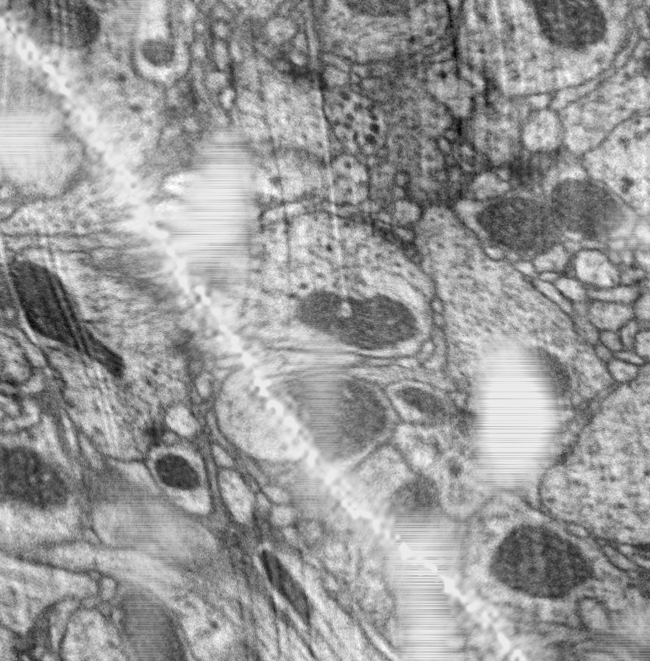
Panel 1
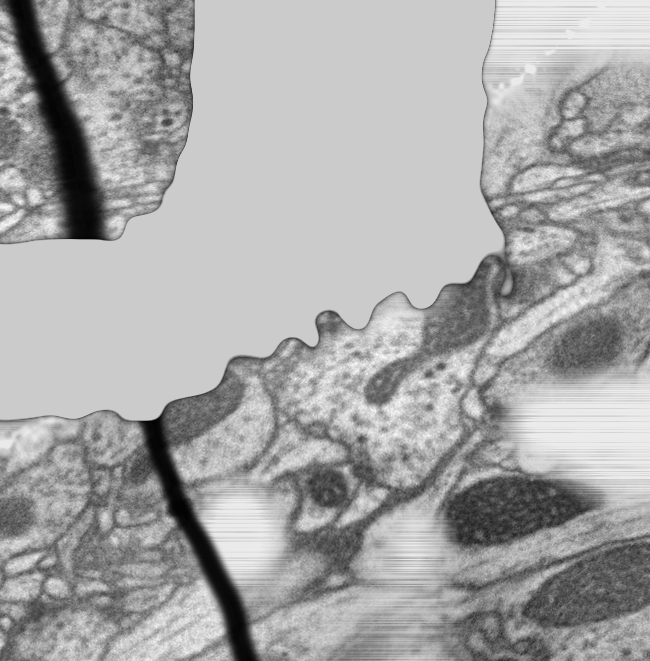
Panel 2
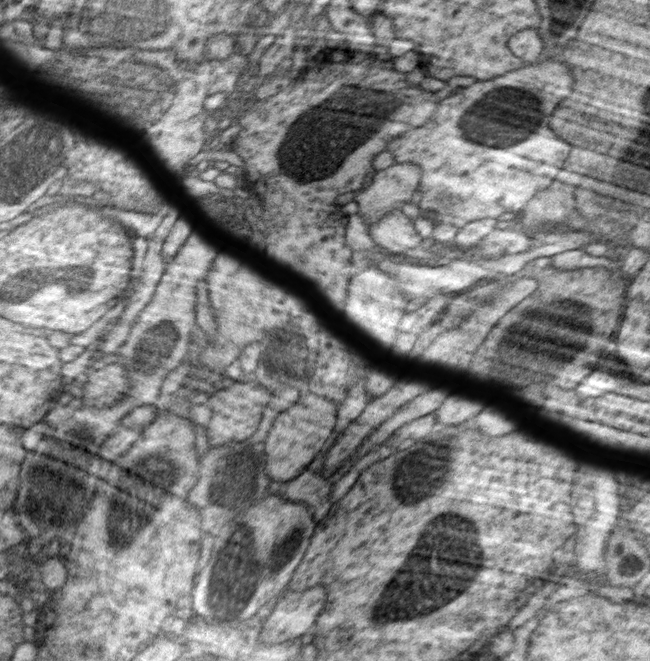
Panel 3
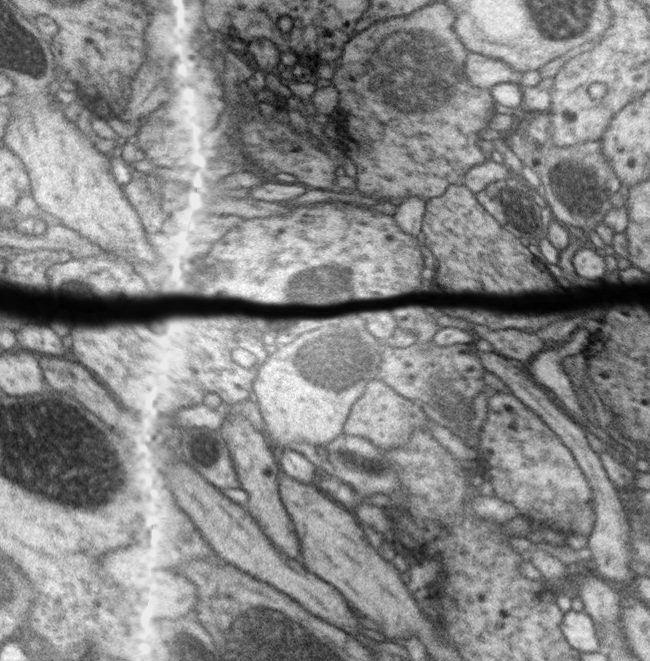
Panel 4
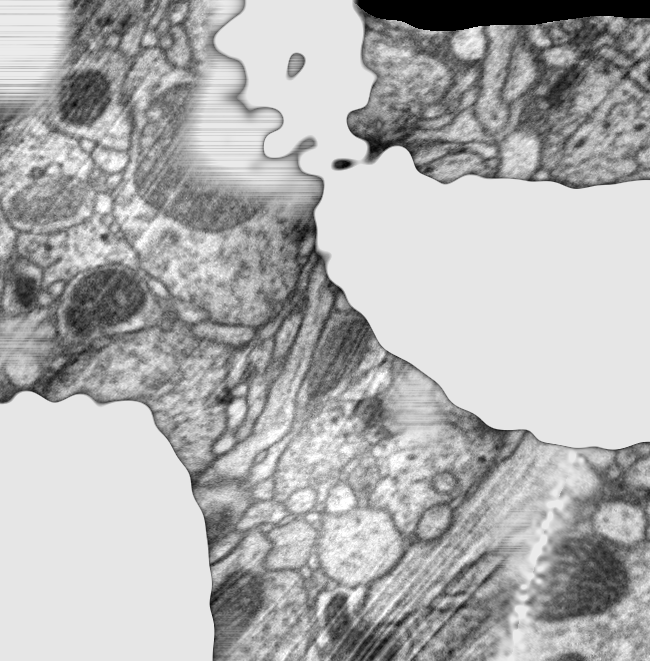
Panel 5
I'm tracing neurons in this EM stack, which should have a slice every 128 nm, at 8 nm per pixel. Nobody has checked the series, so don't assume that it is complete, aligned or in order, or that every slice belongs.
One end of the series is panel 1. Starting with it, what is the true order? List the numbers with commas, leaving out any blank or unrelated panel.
1, 2, 4, 5, 3

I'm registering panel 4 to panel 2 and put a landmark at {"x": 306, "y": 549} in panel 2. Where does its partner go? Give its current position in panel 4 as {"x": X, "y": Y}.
{"x": 231, "y": 507}

